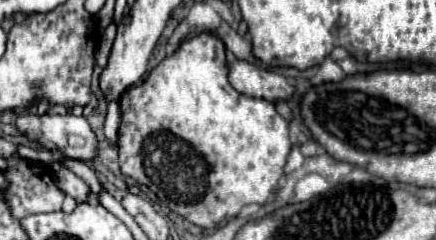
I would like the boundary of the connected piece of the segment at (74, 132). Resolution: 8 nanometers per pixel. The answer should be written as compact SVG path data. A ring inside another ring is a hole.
M22 113L16 117L16 127L22 129L32 143L40 143L50 151L62 151L64 155L80 161L92 161L98 155L98 139L94 131L90 129L88 121L84 117L76 117L74 113L66 115L34 115L34 113Z

